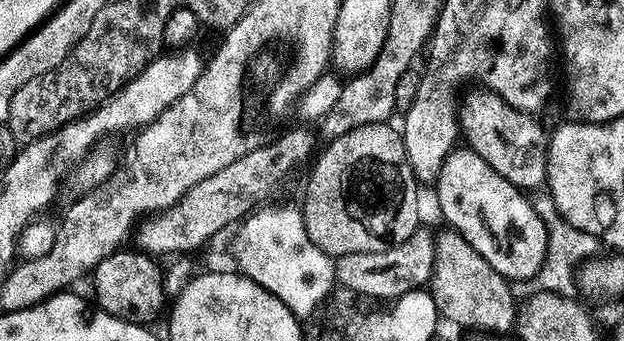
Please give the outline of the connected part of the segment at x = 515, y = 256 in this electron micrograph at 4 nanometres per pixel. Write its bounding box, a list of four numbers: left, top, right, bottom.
[434,147,547,283]

